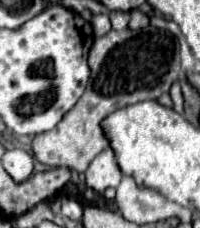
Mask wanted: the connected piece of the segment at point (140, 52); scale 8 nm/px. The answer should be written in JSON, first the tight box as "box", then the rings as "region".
{"box":[33,26,179,172],"region":[[[155,26],[143,30],[111,30],[105,36],[95,38],[89,52],[89,66],[91,80],[81,100],[53,130],[43,132],[33,140],[33,154],[45,166],[67,166],[75,172],[85,172],[91,160],[109,146],[109,138],[101,128],[105,116],[141,100],[157,100],[179,80],[179,44],[171,32]]]}

